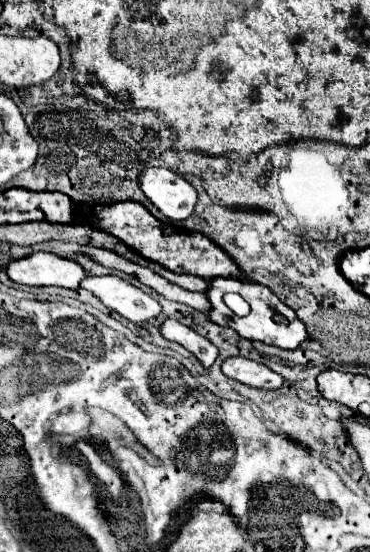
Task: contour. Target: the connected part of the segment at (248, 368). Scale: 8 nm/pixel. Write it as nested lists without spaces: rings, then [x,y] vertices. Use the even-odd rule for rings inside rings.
[[[231,357],[223,361],[223,373],[235,381],[241,381],[255,389],[281,389],[285,379],[271,371],[269,367],[255,363],[245,357]]]

